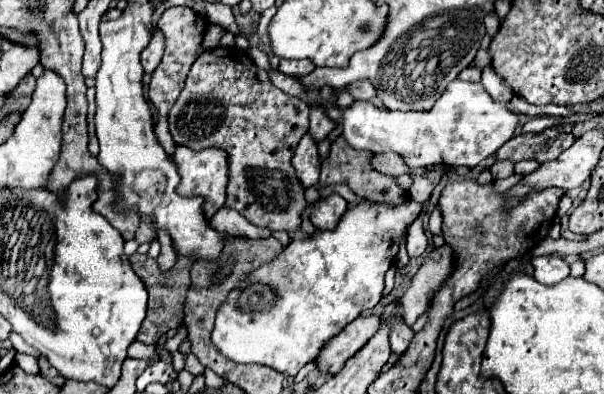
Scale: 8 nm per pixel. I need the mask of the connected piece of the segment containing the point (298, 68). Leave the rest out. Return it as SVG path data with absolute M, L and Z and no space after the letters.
M281 60L279 62L279 72L287 76L307 76L315 70L315 64L311 60Z

